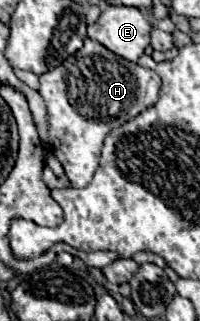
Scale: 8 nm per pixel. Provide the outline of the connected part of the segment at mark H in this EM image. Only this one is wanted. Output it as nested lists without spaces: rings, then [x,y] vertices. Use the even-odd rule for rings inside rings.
[[[85,38],[83,48],[57,68],[39,74],[39,94],[47,108],[53,152],[73,188],[85,188],[91,182],[99,166],[105,136],[153,106],[159,98],[159,90],[161,80],[157,72],[113,54],[91,38]]]

